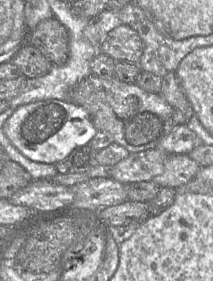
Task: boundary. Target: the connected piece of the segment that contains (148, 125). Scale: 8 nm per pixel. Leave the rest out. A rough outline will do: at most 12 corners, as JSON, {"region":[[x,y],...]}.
{"region":[[89,75],[69,90],[96,128],[92,151],[129,153],[178,125],[160,93]]}

